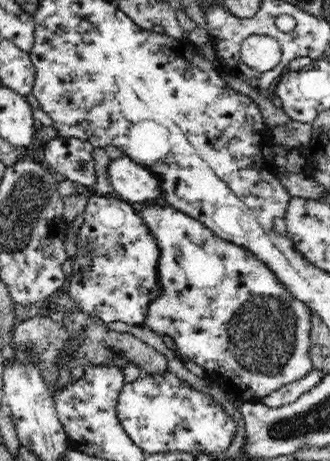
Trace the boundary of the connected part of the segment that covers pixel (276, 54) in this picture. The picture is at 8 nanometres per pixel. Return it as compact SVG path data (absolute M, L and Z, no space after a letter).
M250 35L241 44L239 57L249 68L258 72L268 72L281 65L282 47L270 35Z

